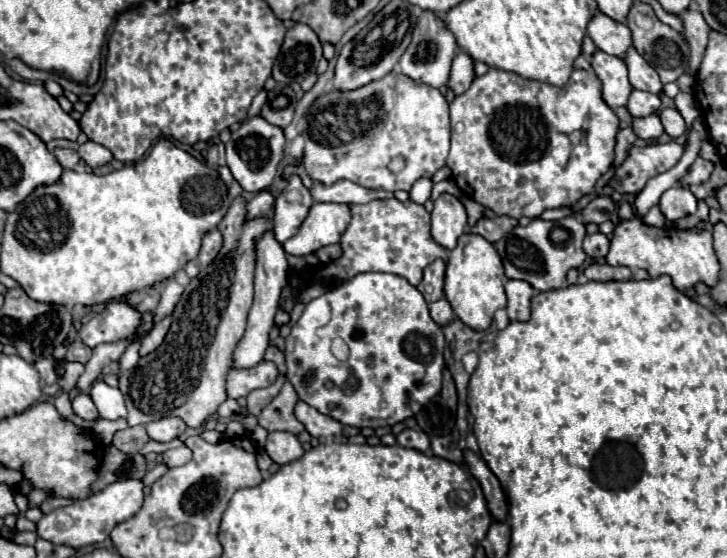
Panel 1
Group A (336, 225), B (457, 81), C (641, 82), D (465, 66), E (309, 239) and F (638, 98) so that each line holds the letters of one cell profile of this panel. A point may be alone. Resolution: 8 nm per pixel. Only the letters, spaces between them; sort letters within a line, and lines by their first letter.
A E
B D
C
F

